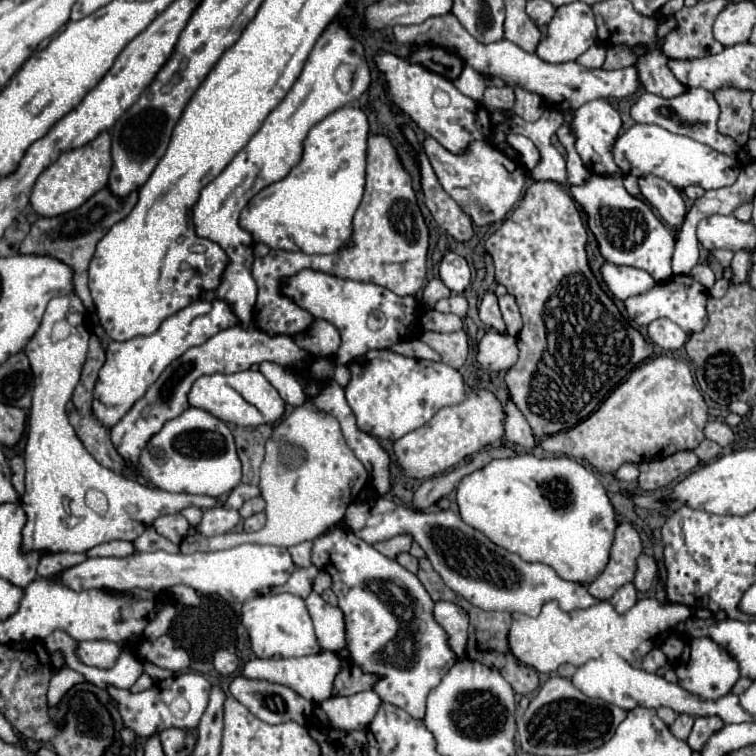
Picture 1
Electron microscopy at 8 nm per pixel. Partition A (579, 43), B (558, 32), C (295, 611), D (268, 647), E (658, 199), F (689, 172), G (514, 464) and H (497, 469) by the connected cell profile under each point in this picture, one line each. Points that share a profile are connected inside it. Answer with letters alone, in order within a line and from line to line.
A B
C D
E
F
G H

